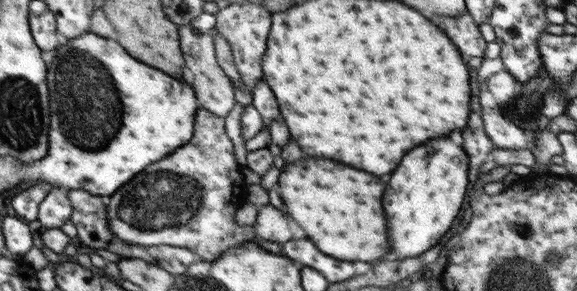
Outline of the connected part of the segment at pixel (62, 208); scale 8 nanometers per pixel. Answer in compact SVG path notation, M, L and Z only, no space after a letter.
M54 187L40 204L37 220L46 229L62 229L71 220L73 210L69 190Z

